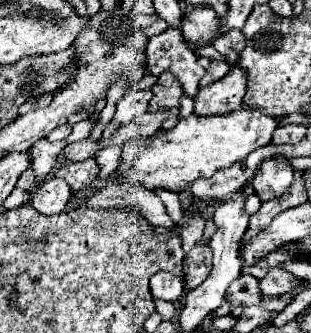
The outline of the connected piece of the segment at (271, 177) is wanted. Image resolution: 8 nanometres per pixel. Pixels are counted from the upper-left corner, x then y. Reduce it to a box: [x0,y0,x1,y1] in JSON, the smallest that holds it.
[253,159,293,203]

